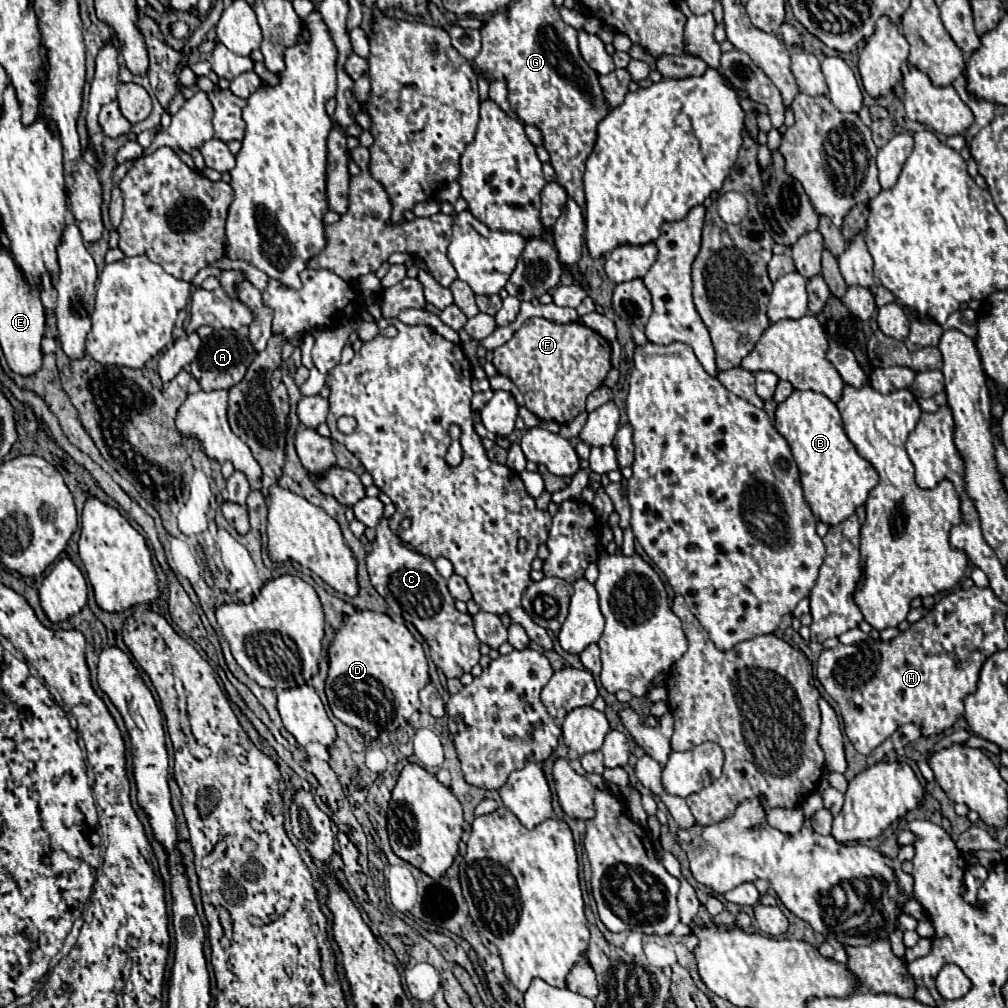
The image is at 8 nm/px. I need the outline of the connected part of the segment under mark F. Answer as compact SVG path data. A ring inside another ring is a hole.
M527 319L513 337L493 353L497 373L513 381L523 395L523 405L541 421L555 423L573 421L585 409L587 395L603 385L611 369L609 341L579 321L559 325L549 319Z

